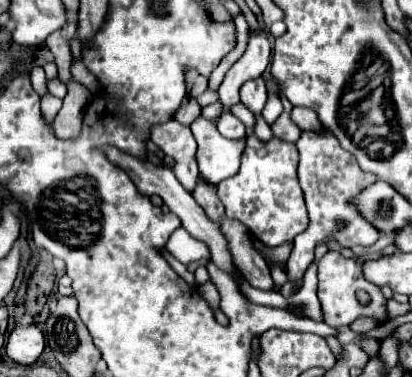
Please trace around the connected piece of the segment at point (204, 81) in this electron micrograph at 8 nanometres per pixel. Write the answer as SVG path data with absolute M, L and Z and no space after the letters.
M187 69L185 71L185 82L187 92L191 97L200 95L208 87L208 79L194 69Z

